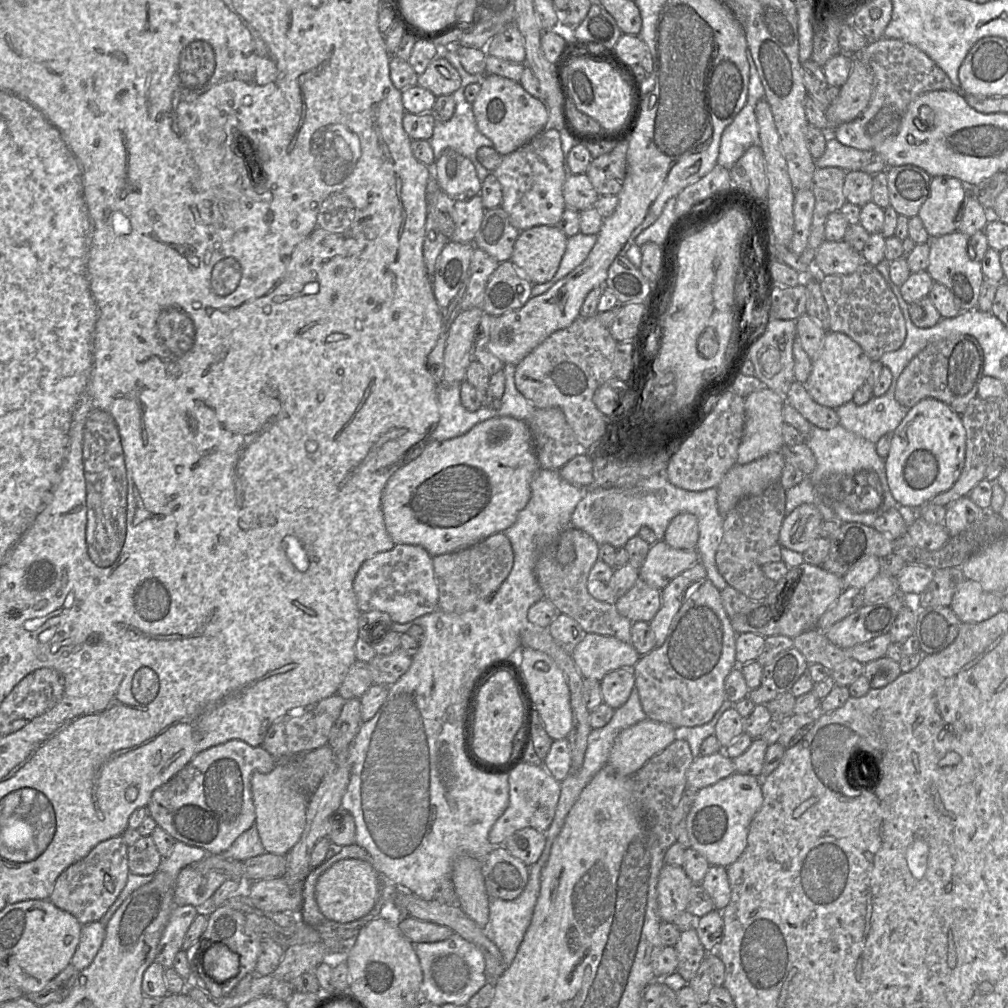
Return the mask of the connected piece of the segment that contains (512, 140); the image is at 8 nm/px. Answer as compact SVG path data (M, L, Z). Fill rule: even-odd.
M485 74L472 107L478 130L493 142L493 147L502 156L521 148L550 126L544 101L530 95L520 82L495 74Z

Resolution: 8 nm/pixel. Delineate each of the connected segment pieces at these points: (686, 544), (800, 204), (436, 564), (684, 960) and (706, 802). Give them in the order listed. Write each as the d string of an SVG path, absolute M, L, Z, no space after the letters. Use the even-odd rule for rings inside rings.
M681 513L669 523L663 540L676 549L696 549L699 537L699 525L695 515Z
M811 189L794 191L794 234L790 250L800 255L807 246L815 206L815 197Z
M498 532L471 547L434 556L432 561L439 593L438 609L462 614L498 590L513 567L514 554L507 536Z
M696 929L682 931L674 948L678 958L676 972L688 982L695 976L707 953L698 938Z
M734 772L715 784L698 790L686 817L690 847L702 854L710 865L726 868L745 850L750 823L762 803L761 780L748 774Z

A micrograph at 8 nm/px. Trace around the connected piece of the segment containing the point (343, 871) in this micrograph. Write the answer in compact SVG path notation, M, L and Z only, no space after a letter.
M347 858L333 864L318 878L315 899L321 913L338 923L356 921L374 907L379 894L380 875L373 866L363 860Z

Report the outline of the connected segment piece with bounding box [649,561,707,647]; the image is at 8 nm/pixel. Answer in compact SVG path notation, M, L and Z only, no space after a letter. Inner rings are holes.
M698 561L672 579L668 585L661 590L661 606L654 618L649 622L655 635L655 647L660 647L664 643L671 623L684 599L693 588L706 578L706 569L703 564Z

